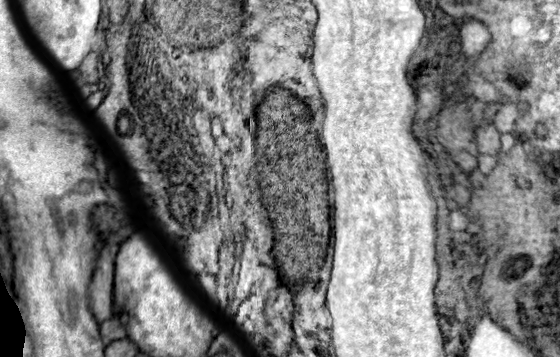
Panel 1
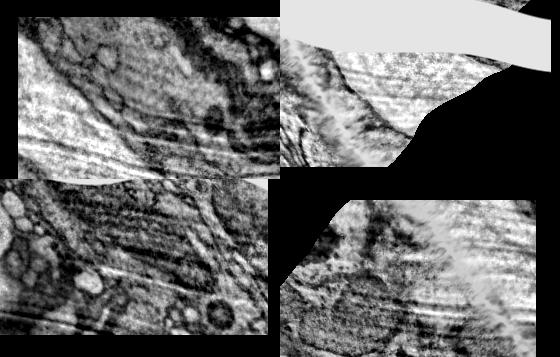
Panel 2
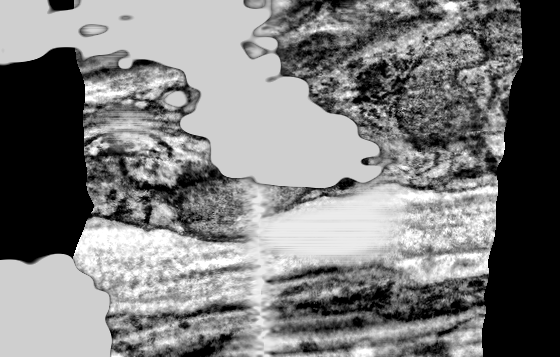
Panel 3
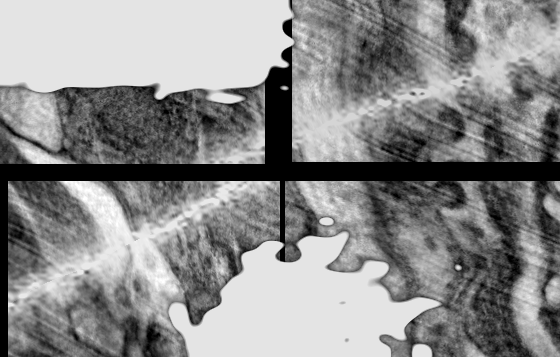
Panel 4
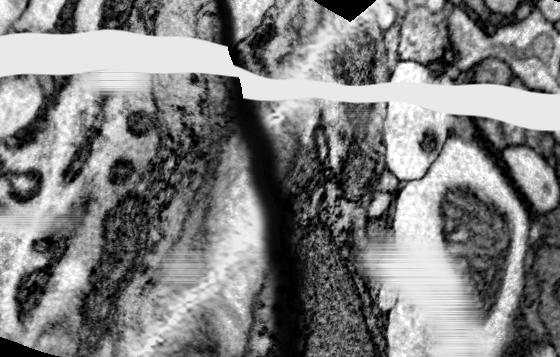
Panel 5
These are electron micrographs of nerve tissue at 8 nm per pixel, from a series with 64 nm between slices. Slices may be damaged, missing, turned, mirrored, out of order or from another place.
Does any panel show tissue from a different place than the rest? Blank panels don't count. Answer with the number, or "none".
none

